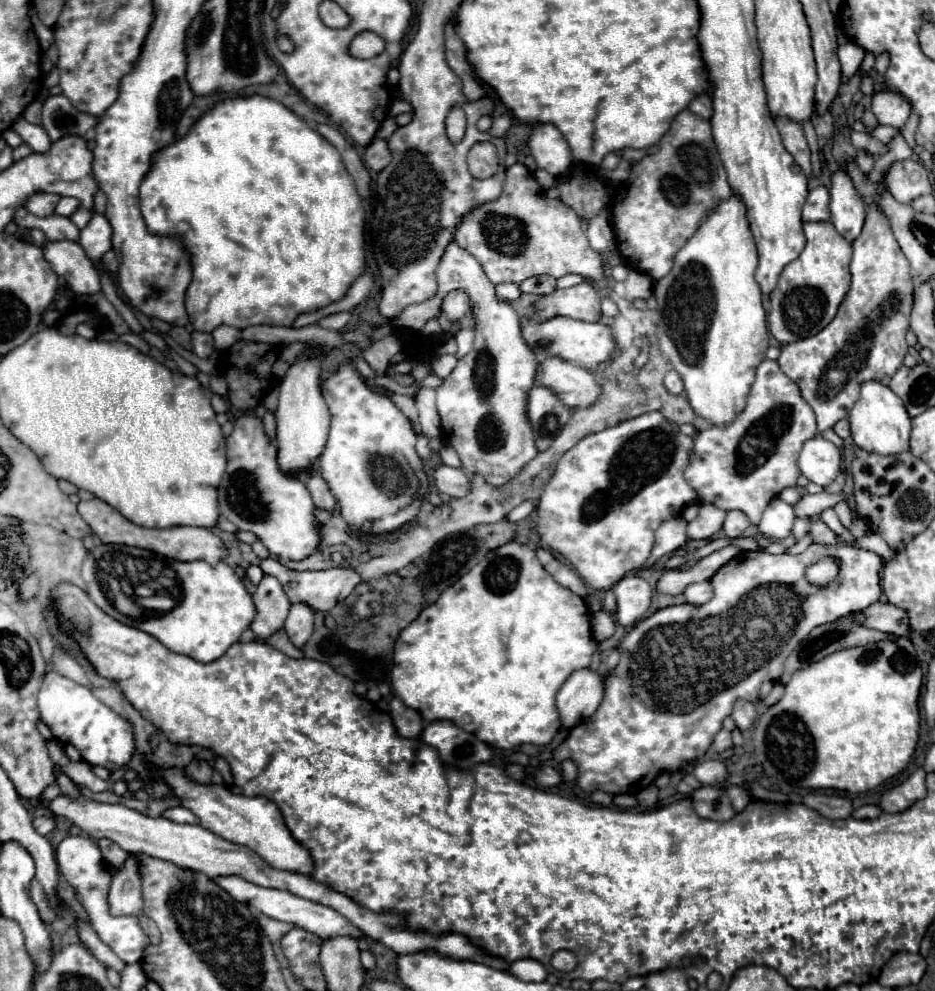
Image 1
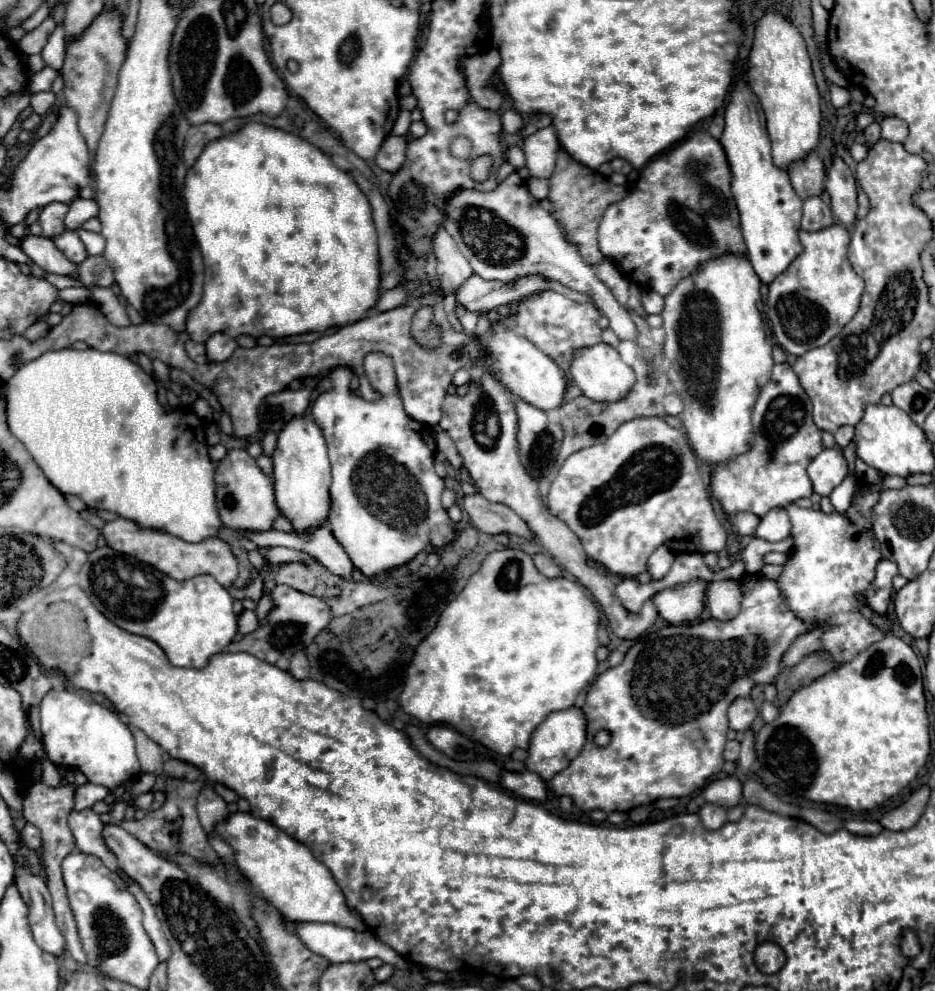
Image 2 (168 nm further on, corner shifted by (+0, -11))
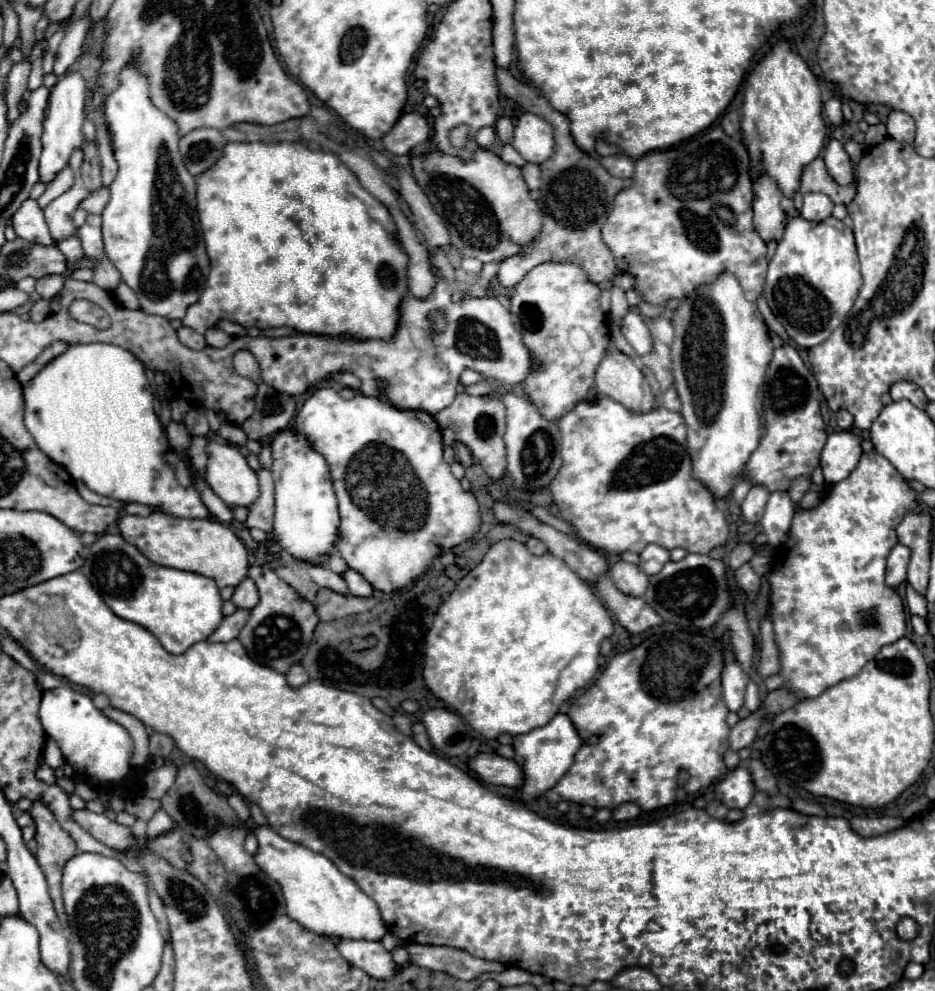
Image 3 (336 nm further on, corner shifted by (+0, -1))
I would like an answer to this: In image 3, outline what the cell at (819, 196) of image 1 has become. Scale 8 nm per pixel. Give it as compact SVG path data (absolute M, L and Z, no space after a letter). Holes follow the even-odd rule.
M809 192L803 196L803 208L801 208L801 216L805 220L825 220L831 216L833 210L833 202L829 196L821 194L821 192Z

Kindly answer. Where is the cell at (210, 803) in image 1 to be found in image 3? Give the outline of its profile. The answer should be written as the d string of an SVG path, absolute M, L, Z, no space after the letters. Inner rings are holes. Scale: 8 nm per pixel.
M257 826L253 834L259 842L259 848L253 858L257 866L281 886L287 904L287 914L293 920L301 922L301 926L313 930L315 934L331 938L381 940L385 936L387 930L381 922L377 904L349 876L341 874L329 858L279 836L269 826Z

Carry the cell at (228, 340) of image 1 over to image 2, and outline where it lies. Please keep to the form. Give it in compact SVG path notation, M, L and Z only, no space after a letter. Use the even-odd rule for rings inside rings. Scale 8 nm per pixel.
M213 334L205 342L205 346L207 346L207 358L209 358L209 362L223 362L223 360L227 360L235 352L237 342L233 338L225 336L225 334Z

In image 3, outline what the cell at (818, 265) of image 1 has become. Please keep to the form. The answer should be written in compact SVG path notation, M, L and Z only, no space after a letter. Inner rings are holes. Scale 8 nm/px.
M795 216L787 222L785 234L777 242L777 252L769 262L763 294L789 338L809 350L827 340L843 322L857 300L861 286L863 278L851 228L833 216L821 222L809 222Z

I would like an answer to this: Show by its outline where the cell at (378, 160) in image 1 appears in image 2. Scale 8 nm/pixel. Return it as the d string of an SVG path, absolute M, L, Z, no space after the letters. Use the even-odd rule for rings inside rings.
M389 134L387 140L383 142L375 162L381 170L389 170L389 172L397 172L401 168L401 164L405 162L405 148L407 148L409 138L407 136L395 136Z

